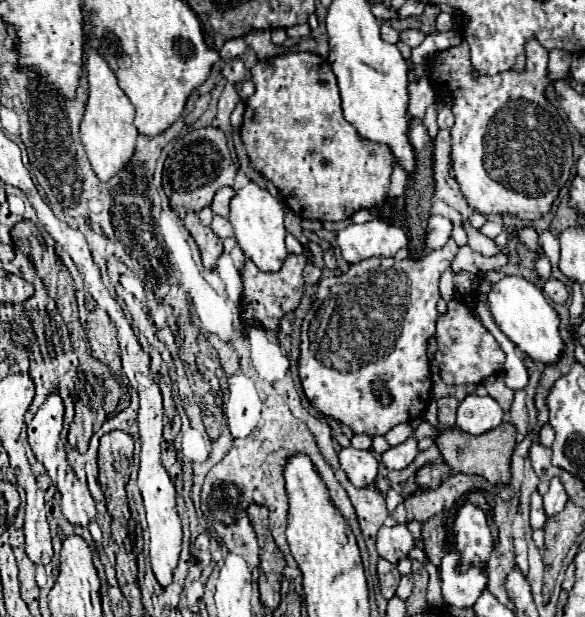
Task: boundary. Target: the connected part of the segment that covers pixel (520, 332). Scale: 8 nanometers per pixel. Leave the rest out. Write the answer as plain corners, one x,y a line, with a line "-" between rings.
505,276
501,282
493,284
489,296
489,310
501,328
501,332
531,360
543,362
543,364
557,364
563,356
565,344
559,334
559,314
551,308
547,298
539,288
535,288
533,282
525,280
523,276

